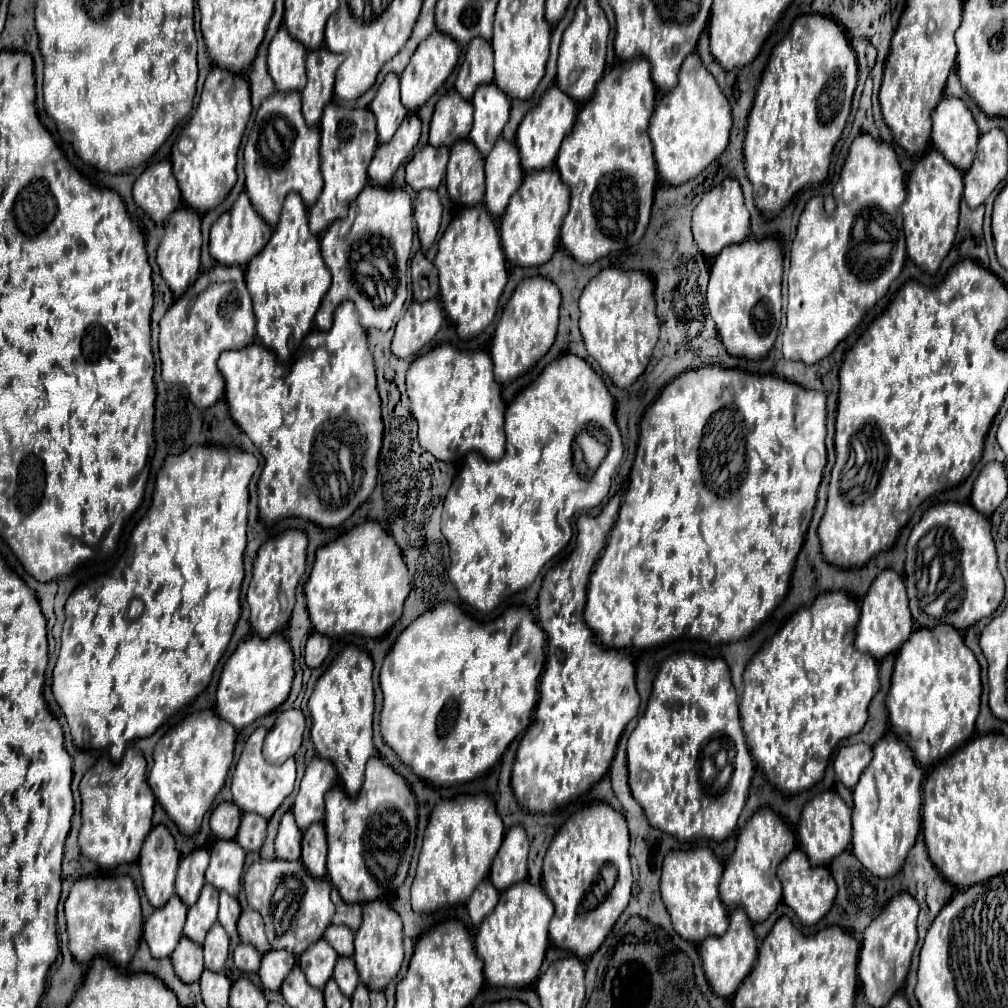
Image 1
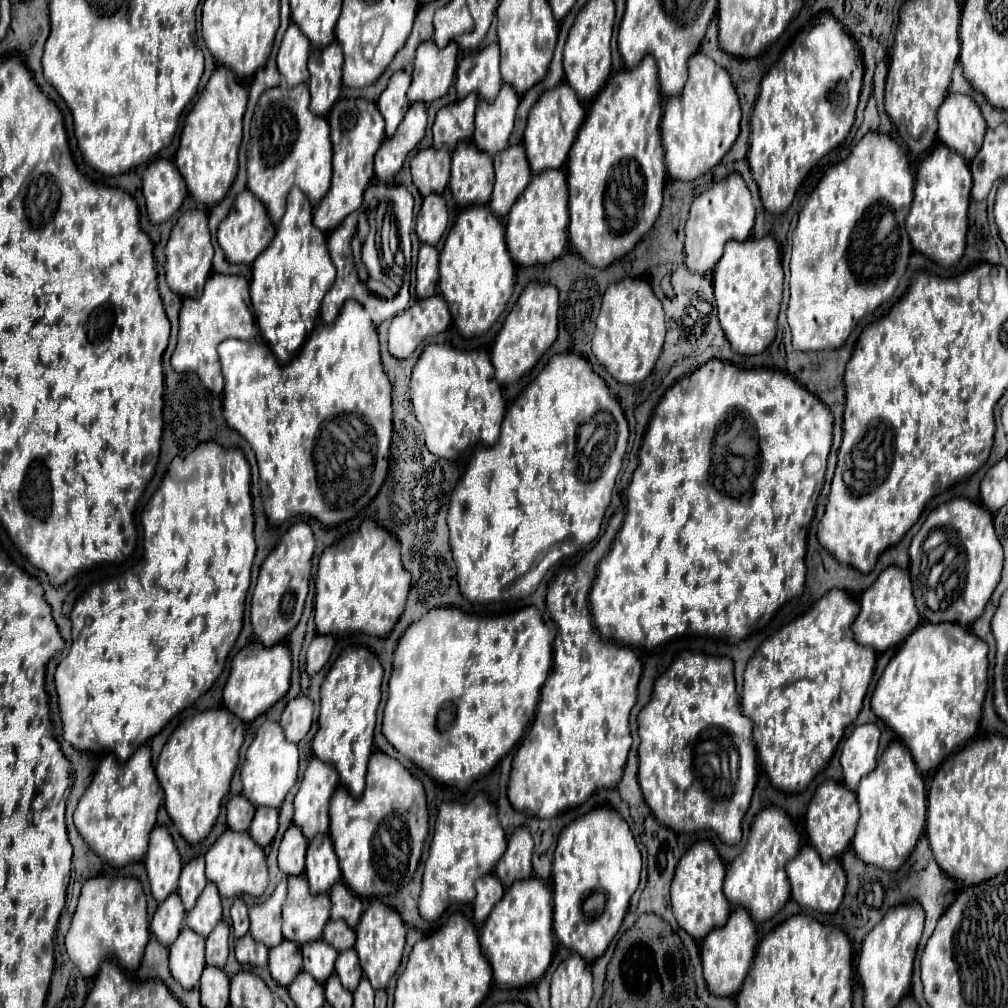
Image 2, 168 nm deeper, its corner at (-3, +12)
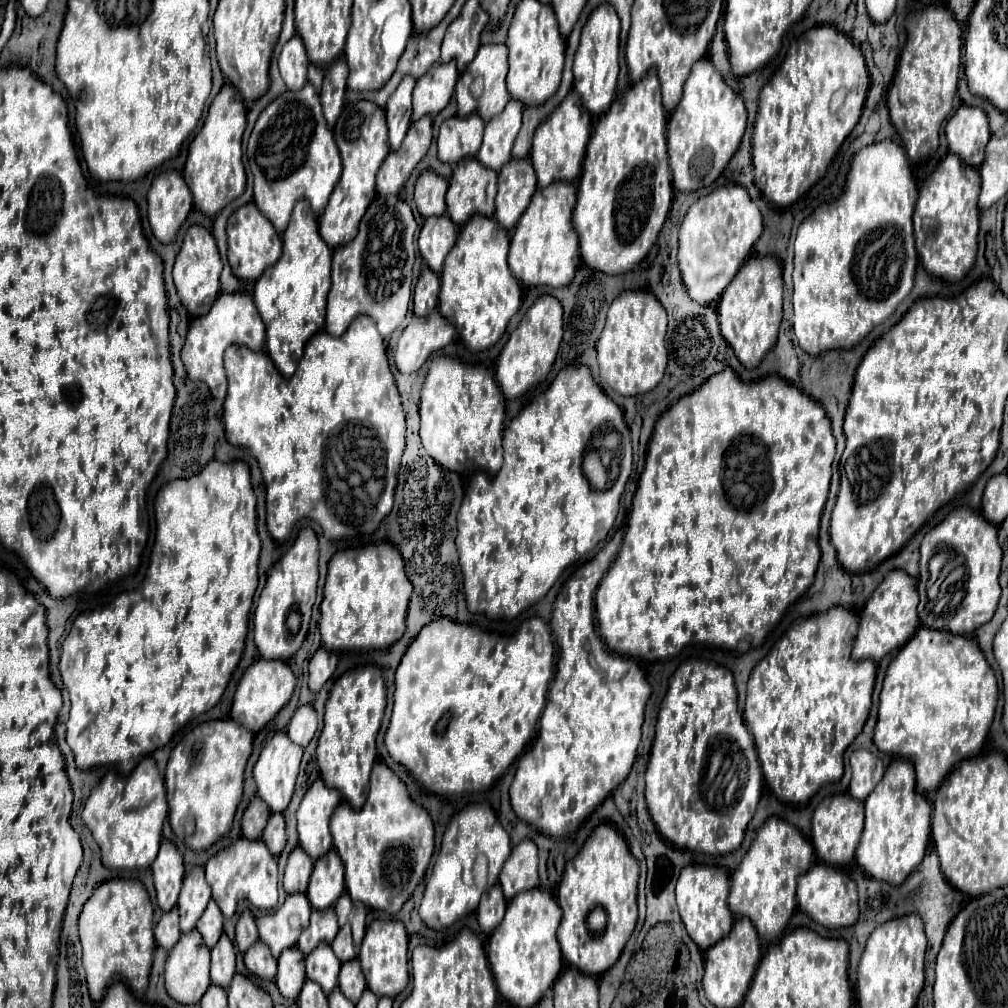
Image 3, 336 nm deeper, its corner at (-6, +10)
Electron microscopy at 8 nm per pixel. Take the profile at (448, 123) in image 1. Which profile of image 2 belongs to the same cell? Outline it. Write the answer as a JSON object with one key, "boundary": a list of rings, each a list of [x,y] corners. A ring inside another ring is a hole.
{"boundary":[[[471,93],[463,101],[457,101],[453,105],[443,107],[433,123],[433,147],[449,147],[455,149],[459,141],[469,141],[473,137],[473,121],[475,121],[475,109],[477,109],[479,97]]]}

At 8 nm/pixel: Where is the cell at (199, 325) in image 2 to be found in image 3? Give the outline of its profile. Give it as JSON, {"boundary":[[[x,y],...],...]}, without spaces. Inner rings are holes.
{"boundary":[[[220,293],[214,301],[214,307],[206,315],[200,315],[198,319],[190,321],[186,343],[182,347],[182,363],[186,367],[186,373],[192,381],[204,381],[210,387],[212,397],[224,399],[226,397],[226,373],[222,365],[224,349],[232,343],[246,345],[248,349],[262,351],[264,349],[264,337],[266,327],[254,307],[254,301],[246,293]]]}

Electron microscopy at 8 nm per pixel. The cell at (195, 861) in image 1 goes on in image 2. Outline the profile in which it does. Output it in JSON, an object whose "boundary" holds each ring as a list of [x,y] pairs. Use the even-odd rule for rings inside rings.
{"boundary":[[[197,857],[183,867],[183,873],[179,879],[177,893],[185,905],[185,911],[191,911],[195,907],[195,901],[205,889],[205,885],[207,885],[207,879],[205,879],[205,869],[203,869],[203,857]]]}

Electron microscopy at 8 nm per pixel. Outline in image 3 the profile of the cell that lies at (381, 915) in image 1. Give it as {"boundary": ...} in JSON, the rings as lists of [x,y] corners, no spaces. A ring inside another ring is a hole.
{"boundary":[[[374,919],[364,935],[360,947],[360,965],[366,977],[368,989],[372,989],[378,997],[394,997],[408,985],[408,933],[402,921],[380,921]]]}

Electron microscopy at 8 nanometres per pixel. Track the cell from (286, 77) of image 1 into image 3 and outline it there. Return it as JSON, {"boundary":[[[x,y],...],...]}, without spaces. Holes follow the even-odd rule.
{"boundary":[[[294,35],[290,43],[284,45],[280,57],[278,57],[278,69],[280,75],[290,91],[298,91],[306,83],[306,69],[308,69],[308,55],[306,47],[302,43],[302,37]]]}

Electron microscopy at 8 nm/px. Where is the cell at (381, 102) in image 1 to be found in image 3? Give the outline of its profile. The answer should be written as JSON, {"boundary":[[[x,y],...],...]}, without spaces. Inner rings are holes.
{"boundary":[[[406,75],[398,89],[390,95],[386,103],[386,117],[388,117],[388,131],[390,131],[390,149],[398,149],[406,135],[406,129],[412,121],[412,89],[416,79]]]}

